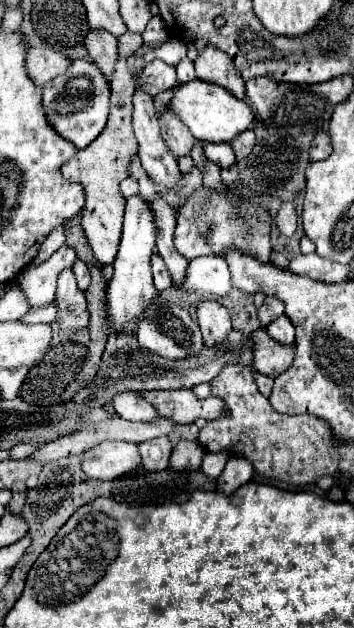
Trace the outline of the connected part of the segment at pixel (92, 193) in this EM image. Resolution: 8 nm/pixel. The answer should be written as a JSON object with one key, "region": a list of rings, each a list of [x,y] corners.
{"region":[[[126,32],[122,38],[118,38],[118,50],[120,50],[120,60],[116,64],[114,76],[112,76],[112,96],[110,96],[110,116],[108,122],[102,130],[102,134],[84,150],[78,150],[74,158],[70,158],[62,166],[62,176],[66,180],[72,180],[84,188],[84,208],[82,208],[82,232],[84,238],[94,254],[94,258],[100,264],[112,264],[116,256],[116,248],[120,244],[120,224],[124,218],[124,204],[126,200],[120,196],[120,182],[128,176],[128,156],[136,154],[136,138],[132,130],[132,98],[134,98],[134,78],[128,74],[126,68],[126,56],[132,54],[142,46],[140,34]]]}

